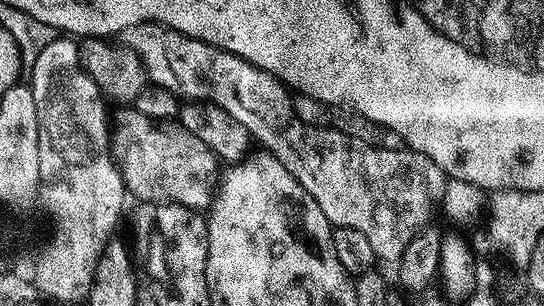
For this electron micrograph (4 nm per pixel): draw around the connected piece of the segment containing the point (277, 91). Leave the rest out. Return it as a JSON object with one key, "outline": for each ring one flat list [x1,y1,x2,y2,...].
{"outline":[[142,21,136,27,128,27,120,35,120,41,126,48,136,51,146,69,147,78,153,84,172,91,187,102,209,103,232,115,232,119,243,125,251,138,257,144,259,141,262,144,259,146,271,153,297,179,300,187,304,187,304,191,316,199,320,211,324,211,331,226,352,227,355,231,361,231,368,238,368,243,372,243,372,251,379,262,397,263,404,255,404,247,412,243,420,230,427,228,429,221,426,220,433,215,434,208,435,211,439,208,448,178,443,169,432,163,432,159,409,147,384,149,373,143,359,141,333,127,307,127,300,123,296,115,291,90,270,73,250,65,228,50,217,49,198,37,186,37,167,25,157,25,155,21]]}

